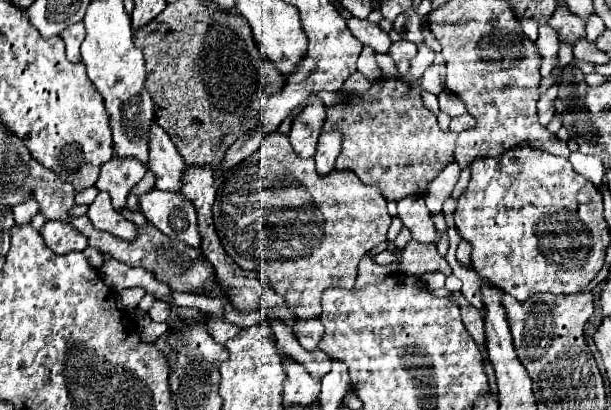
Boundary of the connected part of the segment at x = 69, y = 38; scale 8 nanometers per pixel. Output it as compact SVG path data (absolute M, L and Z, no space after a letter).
M72 24L62 32L62 40L66 44L66 56L70 62L80 62L80 44L86 36L86 30L82 24Z

